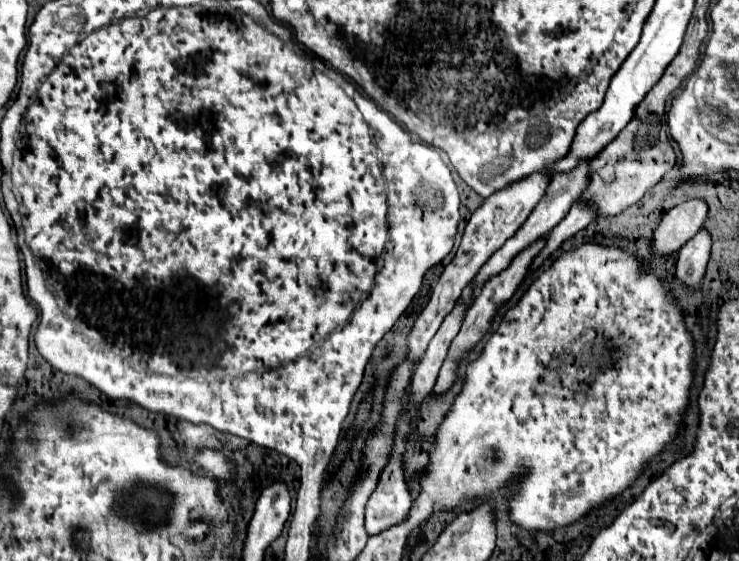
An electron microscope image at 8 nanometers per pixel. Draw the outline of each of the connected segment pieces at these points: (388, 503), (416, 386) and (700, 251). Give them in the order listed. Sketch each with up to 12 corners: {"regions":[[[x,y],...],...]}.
{"regions":[[[400,439],[366,505],[366,531],[376,535],[408,515],[412,495],[402,475]],[[466,285],[432,337],[412,379],[412,403],[434,389],[476,289]],[[700,229],[680,251],[676,277],[698,287],[712,249]]]}

